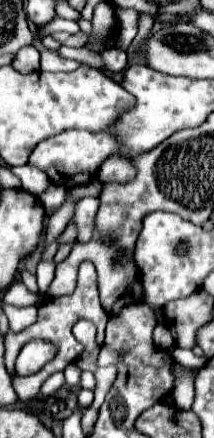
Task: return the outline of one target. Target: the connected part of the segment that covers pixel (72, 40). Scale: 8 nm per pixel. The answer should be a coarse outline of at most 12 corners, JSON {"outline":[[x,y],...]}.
{"outline":[[52,33],[60,45],[84,47],[86,35],[70,33]]}

